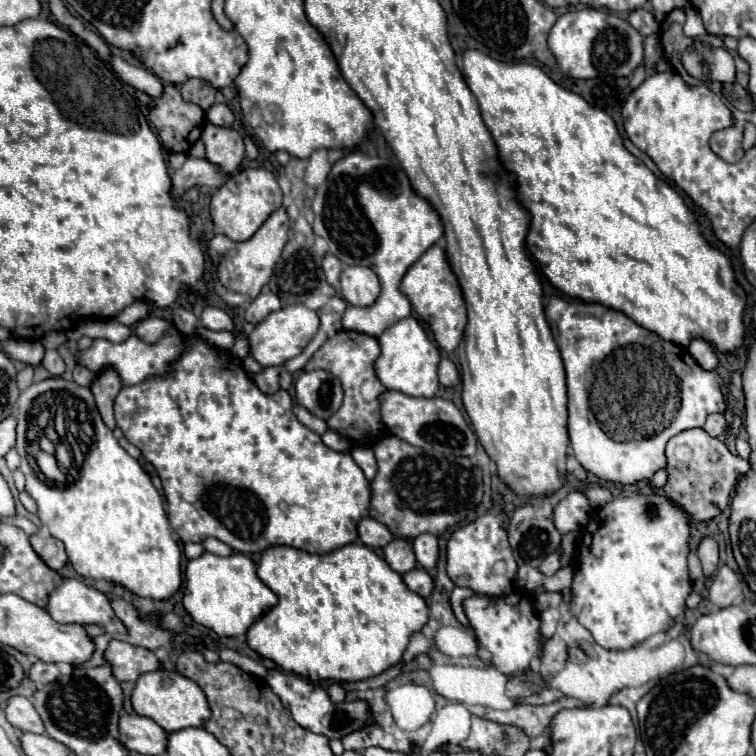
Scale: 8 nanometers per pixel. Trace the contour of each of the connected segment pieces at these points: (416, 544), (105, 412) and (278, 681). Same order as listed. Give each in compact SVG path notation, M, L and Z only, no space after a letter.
M421 534L421 536L417 536L413 540L413 550L415 550L419 566L423 566L425 570L435 568L437 558L439 558L437 536L433 536L433 534Z
M107 368L101 374L97 374L97 378L91 384L91 392L93 392L96 407L101 412L101 418L112 430L116 428L113 406L119 390L121 390L121 380L113 368Z
M275 668L275 670L269 670L269 674L265 676L265 682L281 698L285 708L289 704L289 710L291 710L295 722L315 734L323 734L327 738L343 738L349 732L355 732L357 728L361 728L361 724L369 724L369 708L365 708L365 704L361 704L361 700L357 700L353 704L345 704L345 702L333 704L329 700L329 694L325 688L307 682L297 674L281 672Z

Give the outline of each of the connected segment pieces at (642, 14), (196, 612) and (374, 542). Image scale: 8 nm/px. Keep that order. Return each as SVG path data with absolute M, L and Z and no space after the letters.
M643 8L629 12L629 16L627 16L627 22L629 22L629 24L631 24L631 26L637 30L637 32L641 32L643 36L657 34L657 30L659 30L659 24L657 24L655 16L653 16L651 12L643 10Z
M205 552L199 558L189 560L185 576L187 576L183 592L185 610L197 624L213 630L217 636L235 638L245 634L253 622L257 622L269 608L277 604L277 596L273 594L271 588L267 588L259 580L251 558L239 552L227 558Z
M359 520L357 524L357 534L359 534L359 540L369 546L369 548L383 548L385 544L389 544L389 540L393 540L391 532L377 520Z

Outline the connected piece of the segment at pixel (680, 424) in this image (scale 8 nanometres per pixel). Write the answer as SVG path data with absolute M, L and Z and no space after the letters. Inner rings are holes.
M553 296L545 306L545 314L567 372L567 396L569 396L567 432L569 432L571 448L575 452L575 458L587 472L619 484L651 480L657 470L667 466L665 444L671 436L683 430L703 428L705 418L709 414L725 412L727 406L725 406L725 396L721 392L723 380L717 372L703 370L693 360L693 356L689 356L687 348L667 342L653 332L647 332L645 328L629 320L623 312L607 310L598 303L579 300L569 302L561 296ZM590 388L591 410L597 418L595 422L589 412Z

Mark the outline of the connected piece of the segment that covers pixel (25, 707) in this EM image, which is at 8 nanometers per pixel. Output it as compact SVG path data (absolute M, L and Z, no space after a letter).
M11 696L5 706L5 716L21 732L35 732L35 734L45 732L45 726L37 716L31 700L27 700L25 696Z

